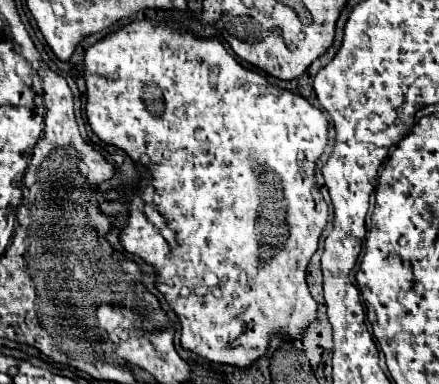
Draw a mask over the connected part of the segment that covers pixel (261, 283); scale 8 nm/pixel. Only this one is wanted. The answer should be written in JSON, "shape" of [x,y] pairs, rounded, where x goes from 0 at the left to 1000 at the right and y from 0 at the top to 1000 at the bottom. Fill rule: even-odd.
{"shape":[[[337,52],[301,57],[282,73],[273,73],[269,83],[241,94],[237,104],[228,104],[214,120],[200,125],[196,151],[191,151],[191,188],[196,188],[196,224],[200,224],[196,302],[200,302],[210,339],[223,349],[223,359],[232,370],[246,370],[246,375],[278,385],[296,406],[305,406],[301,380],[328,380],[333,385],[328,396],[346,417],[342,448],[346,448],[351,490],[355,490],[351,536],[369,563],[378,563],[387,573],[387,589],[401,599],[401,620],[405,620],[405,635],[410,635],[415,651],[392,646],[378,630],[378,620],[360,604],[360,594],[351,594],[351,583],[333,568],[328,547],[323,547],[328,526],[312,508],[278,518],[276,503],[262,490],[251,495],[248,503],[239,503],[237,516],[246,523],[273,523],[289,534],[296,578],[287,583],[282,599],[276,599],[273,625],[296,661],[310,661],[310,667],[319,667],[333,682],[355,693],[360,719],[364,719],[364,729],[355,734],[355,750],[378,771],[378,786],[387,792],[387,802],[405,818],[405,828],[415,839],[415,906],[437,911],[451,927],[474,932],[474,938],[497,943],[497,948],[533,948],[533,953],[560,958],[606,917],[610,885],[624,865],[656,859],[661,875],[683,875],[688,859],[720,828],[724,792],[706,771],[706,755],[702,755],[702,740],[697,740],[697,698],[702,698],[711,661],[724,646],[729,604],[738,599],[738,589],[747,578],[747,542],[720,536],[720,516],[711,505],[715,427],[729,411],[729,401],[738,396],[743,359],[747,359],[747,313],[738,307],[738,297],[724,281],[715,281],[711,271],[702,271],[688,250],[679,250],[661,234],[642,234],[633,224],[620,224],[597,193],[565,182],[565,177],[551,177],[510,130],[510,120],[497,104],[451,104],[437,89],[415,89],[405,68],[383,63],[383,57],[374,57],[374,63],[351,63],[351,57],[337,57]],[[661,536],[670,542],[670,578],[656,573],[656,542]],[[465,706],[483,708],[497,719],[501,776],[492,776],[487,766],[465,766],[465,771],[442,766],[446,745],[465,734],[460,729],[460,708]]]}

